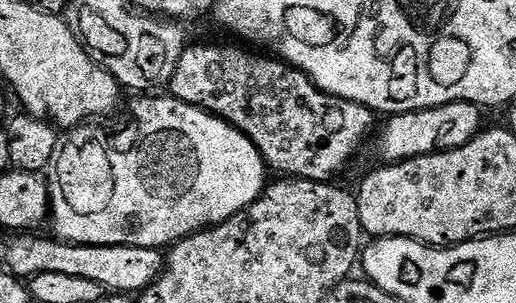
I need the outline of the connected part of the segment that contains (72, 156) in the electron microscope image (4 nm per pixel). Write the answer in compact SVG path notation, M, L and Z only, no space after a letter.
M164 93L157 94L155 97L133 99L136 100L132 103L132 112L122 116L121 119L113 118L111 120L113 123L105 131L100 127L92 127L96 125L73 127L67 132L68 140L65 143L63 140L59 144L54 160L54 170L50 175L50 227L56 230L53 231L55 238L62 239L66 243L81 243L82 245L167 249L179 239L185 239L188 235L205 231L208 227L214 227L217 223L234 217L234 213L246 209L253 201L260 198L266 186L266 178L264 179L266 164L258 148L237 127L232 127L225 119L219 119L210 111L203 111L200 107L190 105L181 99L173 99Z

